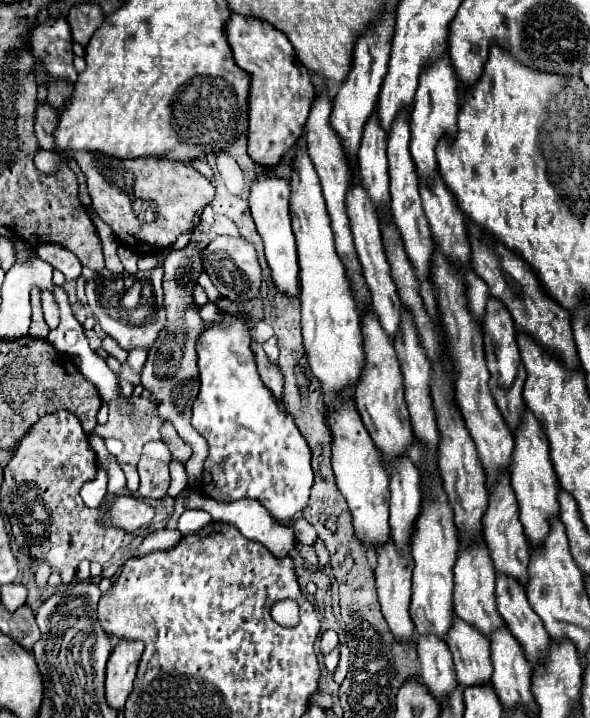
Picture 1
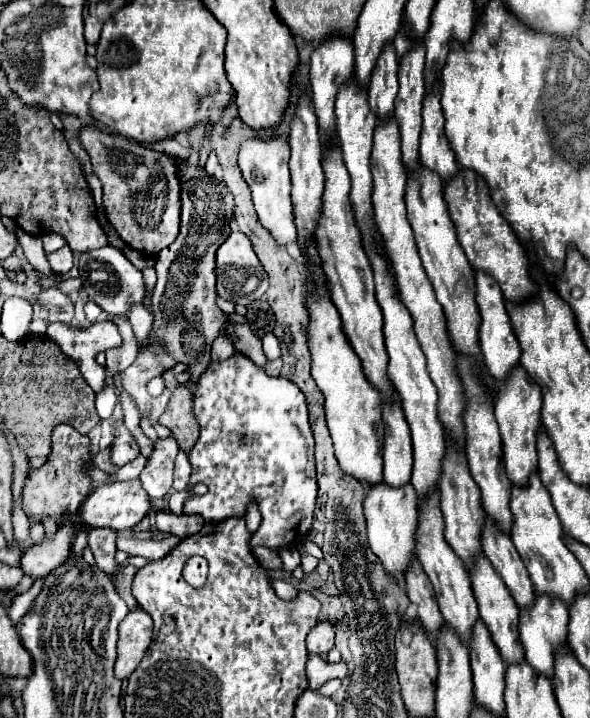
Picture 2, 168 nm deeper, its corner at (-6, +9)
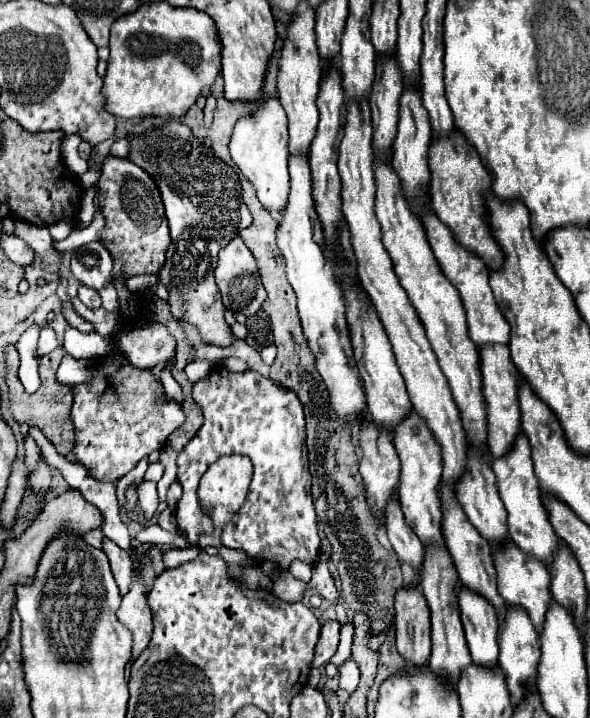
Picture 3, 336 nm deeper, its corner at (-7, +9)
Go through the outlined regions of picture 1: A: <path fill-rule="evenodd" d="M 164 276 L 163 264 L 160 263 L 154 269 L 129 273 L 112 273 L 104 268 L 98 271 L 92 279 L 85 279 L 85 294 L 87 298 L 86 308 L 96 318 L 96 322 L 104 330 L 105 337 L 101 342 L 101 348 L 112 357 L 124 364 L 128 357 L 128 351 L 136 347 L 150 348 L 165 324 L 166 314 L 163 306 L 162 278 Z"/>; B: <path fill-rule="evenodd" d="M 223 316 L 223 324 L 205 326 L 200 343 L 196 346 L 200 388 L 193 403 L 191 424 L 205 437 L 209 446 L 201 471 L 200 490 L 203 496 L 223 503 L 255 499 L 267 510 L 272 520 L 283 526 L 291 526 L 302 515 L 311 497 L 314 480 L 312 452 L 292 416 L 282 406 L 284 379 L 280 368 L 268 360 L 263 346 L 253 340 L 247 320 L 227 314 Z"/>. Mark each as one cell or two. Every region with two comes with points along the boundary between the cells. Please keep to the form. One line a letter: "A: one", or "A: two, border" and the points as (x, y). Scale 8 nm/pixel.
A: two, border (105, 335), (111, 336), (126, 352)
B: two, border (253, 340), (250, 343), (250, 348), (254, 356), (259, 378), (280, 403)

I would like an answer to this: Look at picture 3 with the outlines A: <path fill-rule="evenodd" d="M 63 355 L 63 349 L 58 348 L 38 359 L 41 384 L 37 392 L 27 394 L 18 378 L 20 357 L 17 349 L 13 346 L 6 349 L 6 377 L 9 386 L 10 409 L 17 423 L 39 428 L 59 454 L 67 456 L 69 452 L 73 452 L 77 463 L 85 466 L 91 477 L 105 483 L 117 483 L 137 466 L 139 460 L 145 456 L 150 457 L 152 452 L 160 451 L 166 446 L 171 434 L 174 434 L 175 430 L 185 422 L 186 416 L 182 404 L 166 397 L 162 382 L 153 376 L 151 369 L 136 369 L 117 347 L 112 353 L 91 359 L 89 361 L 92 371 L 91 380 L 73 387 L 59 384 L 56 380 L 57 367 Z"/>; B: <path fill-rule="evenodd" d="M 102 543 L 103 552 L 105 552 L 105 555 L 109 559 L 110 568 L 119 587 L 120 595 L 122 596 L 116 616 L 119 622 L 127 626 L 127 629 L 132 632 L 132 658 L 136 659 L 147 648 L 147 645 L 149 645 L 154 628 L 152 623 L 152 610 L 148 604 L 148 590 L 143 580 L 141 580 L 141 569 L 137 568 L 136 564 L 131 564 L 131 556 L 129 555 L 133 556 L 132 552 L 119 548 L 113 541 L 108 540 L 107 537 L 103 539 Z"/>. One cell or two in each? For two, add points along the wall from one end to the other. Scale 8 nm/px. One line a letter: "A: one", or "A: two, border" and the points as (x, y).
A: two, border (72, 387), (72, 403), (69, 412), (74, 430), (72, 451)
B: two, border (135, 566), (131, 573), (130, 586), (124, 596)

